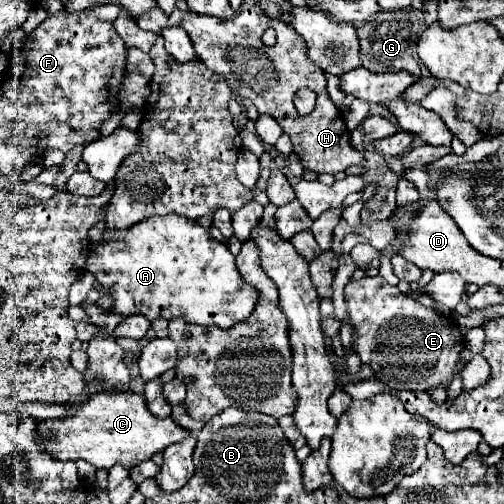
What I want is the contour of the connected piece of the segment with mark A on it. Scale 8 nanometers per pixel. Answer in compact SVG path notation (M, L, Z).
M177 214L145 218L133 224L123 240L113 240L111 244L97 246L87 260L87 270L93 272L101 284L111 288L115 296L113 312L121 316L143 314L149 322L155 318L181 318L189 320L191 324L231 328L233 324L247 320L259 300L259 292L241 280L241 274L235 266L235 256L231 254L229 246L211 238L207 228Z

